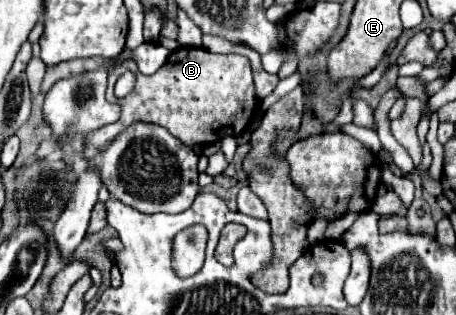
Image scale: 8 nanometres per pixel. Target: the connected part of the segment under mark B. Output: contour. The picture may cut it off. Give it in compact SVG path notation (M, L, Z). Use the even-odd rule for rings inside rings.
M179 47L171 53L169 61L153 75L143 75L137 71L137 65L133 59L103 59L103 57L91 57L91 59L75 59L67 63L59 63L51 69L47 69L45 83L55 83L61 77L71 77L87 71L95 71L107 67L109 81L107 91L113 103L121 107L121 117L105 125L101 129L95 129L85 135L85 150L88 157L93 157L99 147L107 145L107 141L113 141L119 131L123 131L127 125L135 121L147 121L163 125L169 133L173 133L179 141L183 141L187 147L191 145L209 145L215 143L227 135L241 135L241 131L247 127L255 107L257 97L253 93L253 77L251 77L251 65L247 57L243 55L217 55L207 49L187 49ZM133 71L137 75L137 87L123 99L117 99L113 95L115 81L125 73Z

